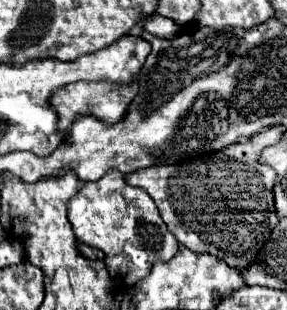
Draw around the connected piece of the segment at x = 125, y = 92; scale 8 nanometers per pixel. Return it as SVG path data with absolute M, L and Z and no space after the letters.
M78 81L74 85L66 85L66 87L58 89L50 97L50 103L54 105L54 109L60 117L58 129L68 131L72 121L78 115L94 115L94 117L100 117L106 123L118 121L124 115L128 103L134 99L136 93L138 93L138 83L136 81L132 85L112 85L112 83L106 83L106 81Z

